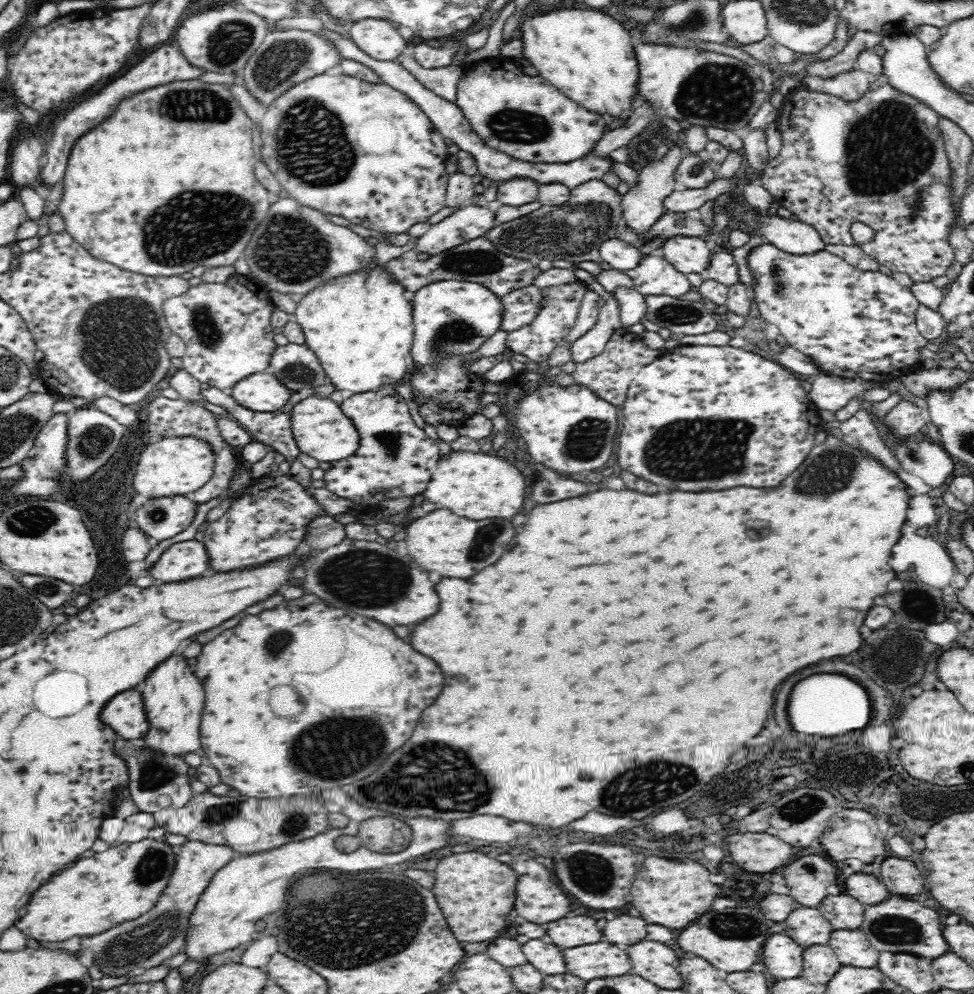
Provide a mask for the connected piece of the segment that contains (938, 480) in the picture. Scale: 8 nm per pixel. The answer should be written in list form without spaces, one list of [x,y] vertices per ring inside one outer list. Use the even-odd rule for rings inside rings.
[[[908,437],[904,441],[885,438],[891,454],[898,458],[901,468],[918,478],[922,478],[932,488],[946,484],[946,480],[953,476],[955,460],[940,446],[925,442],[918,442]]]

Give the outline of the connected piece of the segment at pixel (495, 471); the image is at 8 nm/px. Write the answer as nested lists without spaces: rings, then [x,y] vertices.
[[[450,450],[448,454],[440,454],[436,472],[424,496],[428,502],[434,502],[436,508],[448,508],[454,514],[470,520],[510,518],[518,514],[524,504],[524,478],[518,468],[494,454]]]

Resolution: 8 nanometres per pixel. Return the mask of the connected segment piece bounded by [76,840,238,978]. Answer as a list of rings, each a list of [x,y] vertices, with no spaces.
[[[190,840],[185,842],[178,848],[173,874],[154,904],[154,908],[134,920],[113,926],[106,932],[82,937],[76,953],[90,949],[92,965],[95,965],[103,976],[108,977],[138,976],[144,970],[164,964],[175,954],[183,952],[188,918],[196,902],[209,886],[215,872],[236,856],[238,854],[232,848],[224,845]]]

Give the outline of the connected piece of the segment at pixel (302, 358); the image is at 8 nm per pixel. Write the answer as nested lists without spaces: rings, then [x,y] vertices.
[[[292,342],[274,348],[270,364],[264,372],[272,373],[290,390],[318,388],[322,384],[330,383],[312,349]]]

